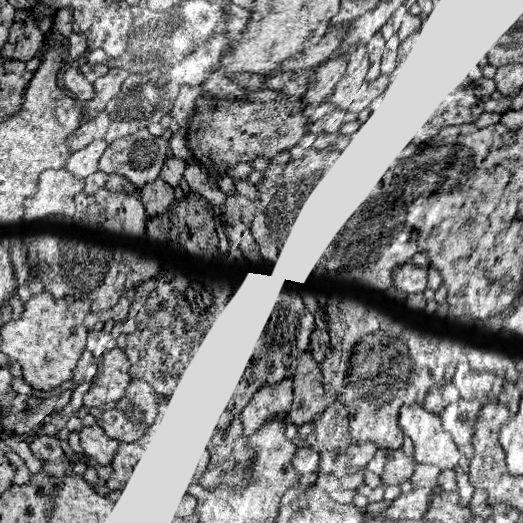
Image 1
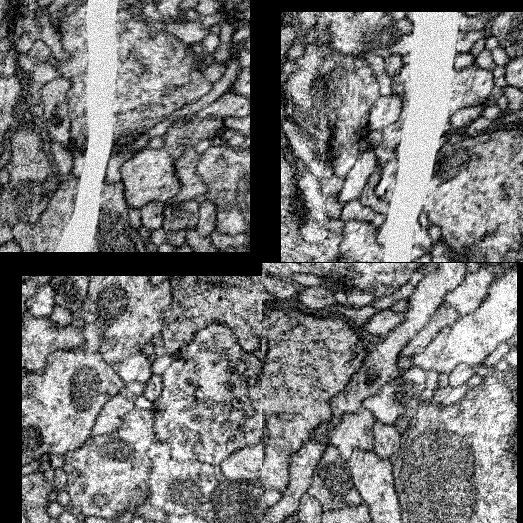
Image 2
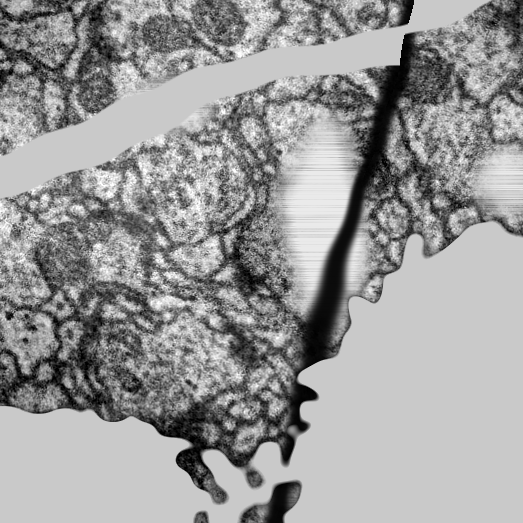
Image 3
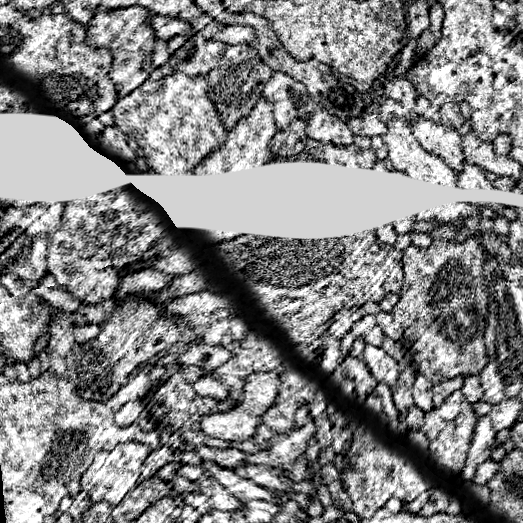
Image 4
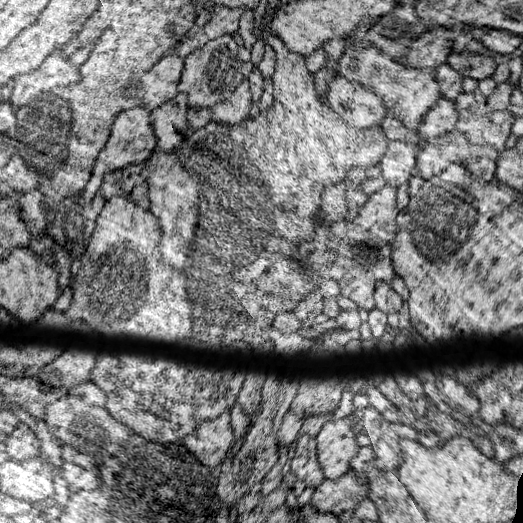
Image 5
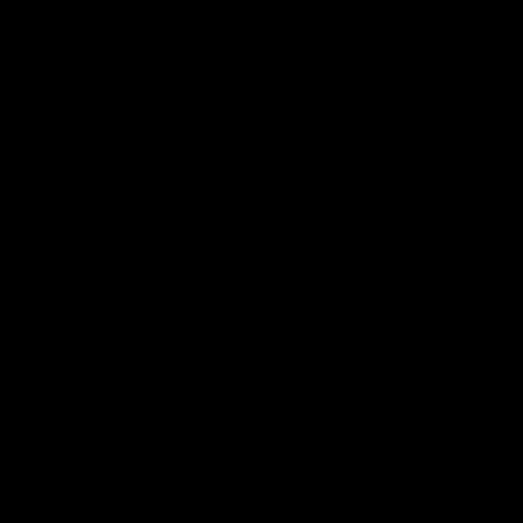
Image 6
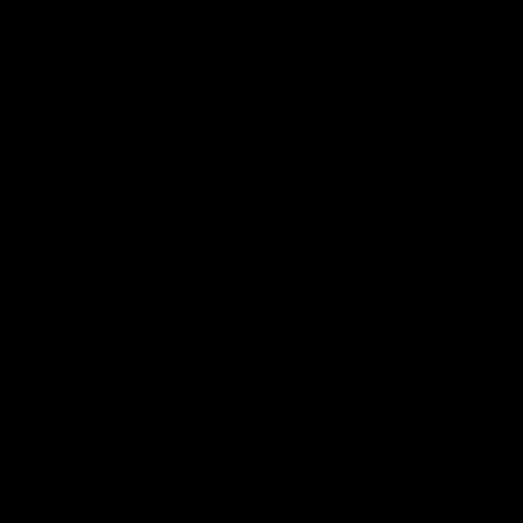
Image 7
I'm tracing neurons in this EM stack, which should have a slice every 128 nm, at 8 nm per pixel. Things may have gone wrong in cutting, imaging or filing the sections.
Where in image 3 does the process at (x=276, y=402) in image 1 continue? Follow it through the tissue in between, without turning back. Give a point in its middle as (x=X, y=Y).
(x=101, y=184)

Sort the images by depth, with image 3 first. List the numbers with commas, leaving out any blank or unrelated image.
3, 4, 2, 5, 1

